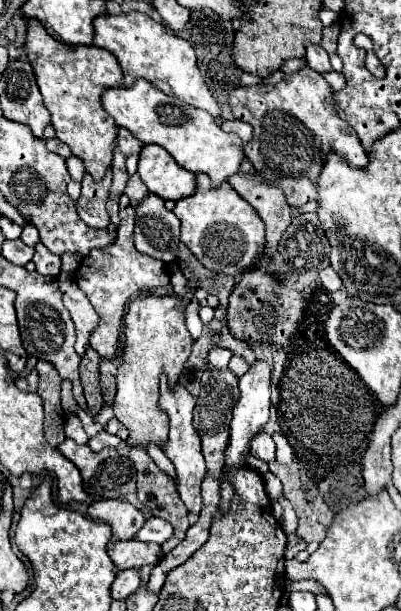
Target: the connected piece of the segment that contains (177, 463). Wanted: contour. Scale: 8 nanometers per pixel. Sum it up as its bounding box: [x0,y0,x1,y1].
[160,375,206,513]

